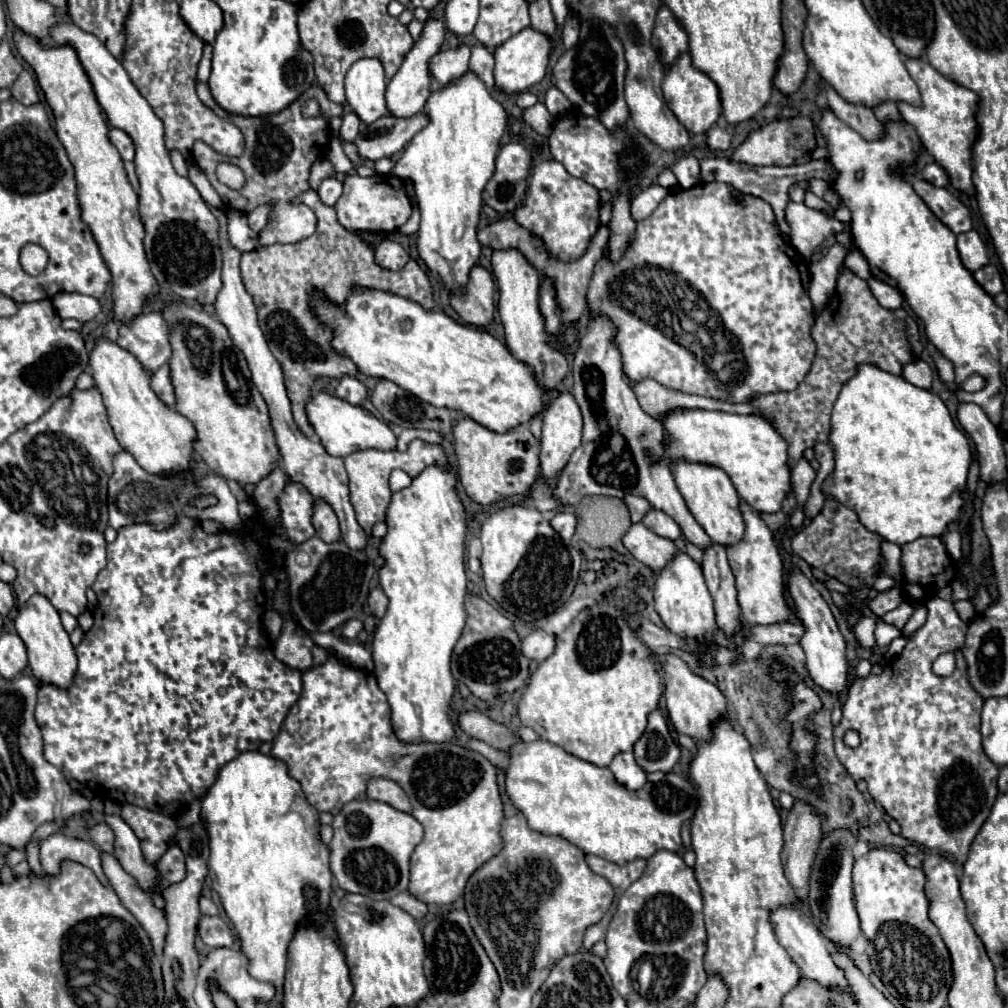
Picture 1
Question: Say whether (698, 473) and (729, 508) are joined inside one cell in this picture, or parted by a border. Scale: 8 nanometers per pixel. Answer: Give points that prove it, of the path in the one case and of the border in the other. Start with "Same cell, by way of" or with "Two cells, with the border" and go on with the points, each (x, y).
Same cell, by way of (716, 497), (726, 509)

